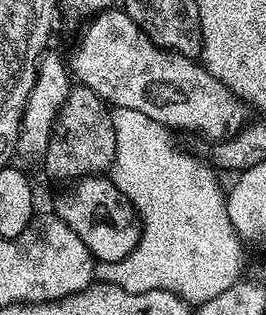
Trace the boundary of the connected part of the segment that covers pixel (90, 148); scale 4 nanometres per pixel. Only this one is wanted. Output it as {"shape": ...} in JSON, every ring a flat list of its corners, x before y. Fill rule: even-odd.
{"shape":[[79,83,69,88,66,99,52,124,52,138,42,158,44,169,56,181,71,183,82,177,109,172,114,163,115,135,111,122,112,109,90,87]]}

